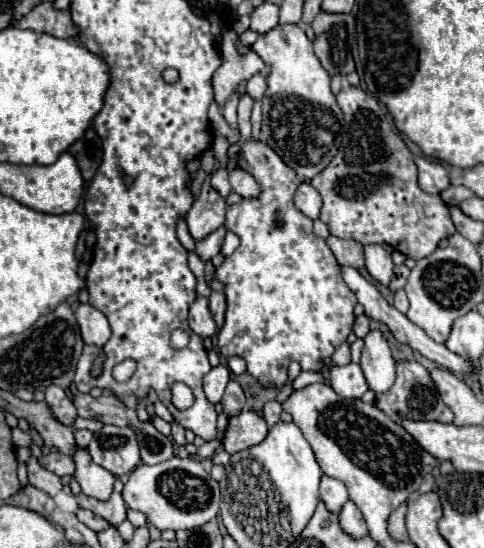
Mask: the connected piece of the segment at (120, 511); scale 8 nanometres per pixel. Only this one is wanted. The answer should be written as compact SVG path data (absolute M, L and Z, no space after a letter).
M112 492L110 500L94 500L94 498L88 498L86 494L78 494L76 496L78 504L86 510L92 510L96 516L104 518L106 522L110 522L112 526L118 526L126 520L126 502L122 500L122 496L118 492Z

